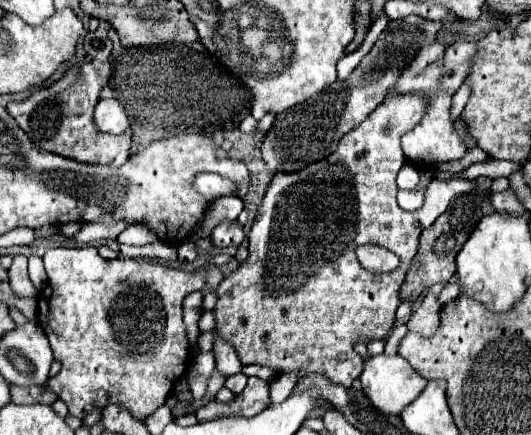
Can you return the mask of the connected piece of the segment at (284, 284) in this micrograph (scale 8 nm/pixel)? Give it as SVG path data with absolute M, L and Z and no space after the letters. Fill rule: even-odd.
M403 94L403 96L393 96L389 100L385 100L381 106L377 106L377 110L373 114L369 114L369 118L365 118L365 122L361 122L361 126L353 128L349 134L345 134L345 138L341 138L337 150L321 160L321 162L315 162L315 164L309 164L305 170L301 172L295 172L295 174L285 174L285 172L279 172L271 184L269 184L269 190L265 192L265 198L259 206L259 214L251 226L251 232L249 232L249 256L245 262L239 264L239 268L235 272L231 272L229 276L223 278L223 282L219 284L217 288L217 294L219 294L219 300L217 300L217 306L215 306L215 316L217 316L217 330L219 330L219 336L225 338L225 342L229 342L241 364L263 364L263 366L269 366L273 368L277 374L285 374L285 372L291 372L291 370L299 370L299 376L305 376L305 374L313 374L313 372L323 372L327 378L331 378L333 382L341 384L341 386L351 386L353 380L363 372L363 366L361 366L361 356L355 354L353 350L353 344L357 340L361 340L361 336L367 336L367 340L381 340L385 338L393 324L395 324L395 310L397 306L401 304L401 296L399 296L399 290L401 290L401 284L405 280L405 274L407 274L407 268L409 268L409 262L411 258L415 256L417 252L417 246L419 246L419 234L421 230L429 228L433 224L433 220L437 220L449 206L449 200L453 196L459 196L459 194L467 194L471 192L475 186L471 180L448 180L440 181L437 178L433 178L427 188L425 195L425 202L420 210L415 212L407 212L403 210L399 204L397 204L397 184L395 184L395 178L397 178L397 172L401 170L401 166L405 164L405 156L403 156L403 150L399 148L399 140L405 132L409 132L413 126L417 126L417 122L421 120L425 112L425 100L421 98L421 94ZM361 244L377 244L381 248L387 248L391 250L393 254L399 256L401 264L399 268L395 268L393 272L385 272L385 274L377 274L377 272L369 272L365 270L357 256L355 256L355 248L361 246Z

